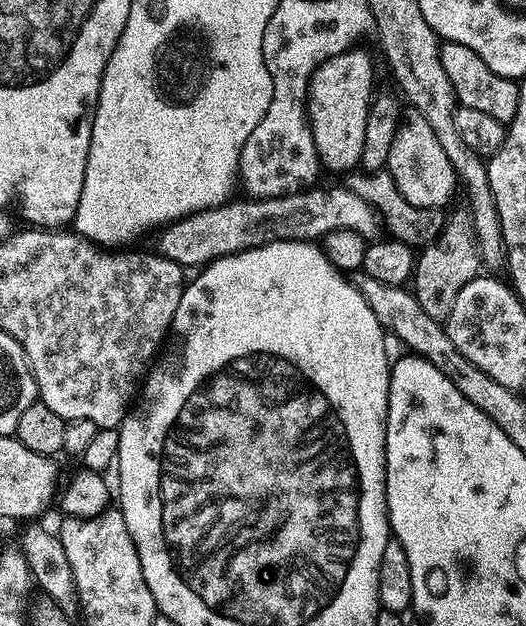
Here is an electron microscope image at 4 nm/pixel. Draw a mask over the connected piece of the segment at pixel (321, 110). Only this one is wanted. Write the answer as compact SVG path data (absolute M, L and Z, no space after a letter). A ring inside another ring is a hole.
M361 48L331 56L314 70L313 79L309 81L307 117L313 146L324 169L326 166L329 170L349 170L360 163L367 112L374 94L373 62Z

